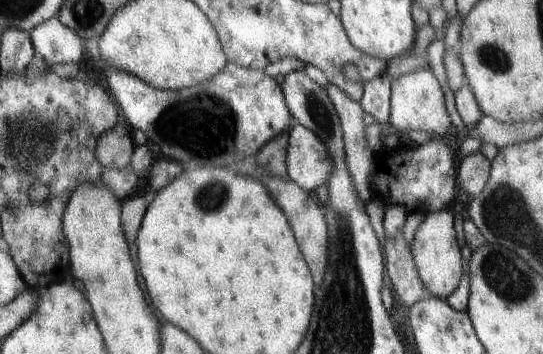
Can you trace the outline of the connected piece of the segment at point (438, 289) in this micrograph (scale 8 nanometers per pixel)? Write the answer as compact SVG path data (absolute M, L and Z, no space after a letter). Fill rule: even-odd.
M447 210L428 213L415 234L411 248L429 295L448 299L459 290L467 265L462 255L462 247L458 243L455 215Z

